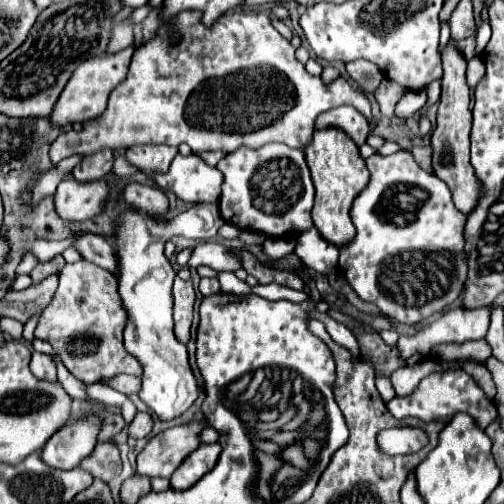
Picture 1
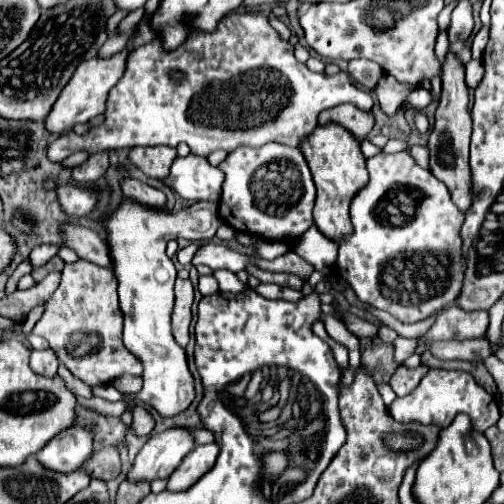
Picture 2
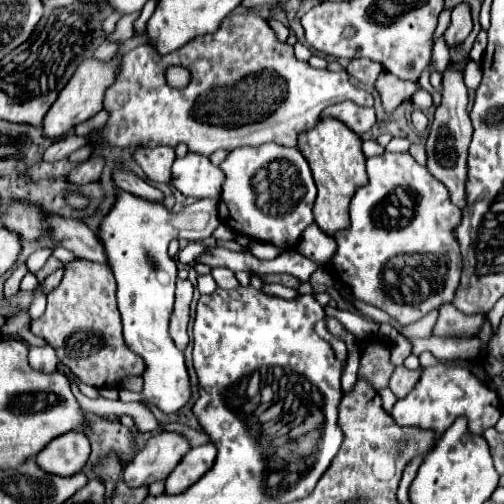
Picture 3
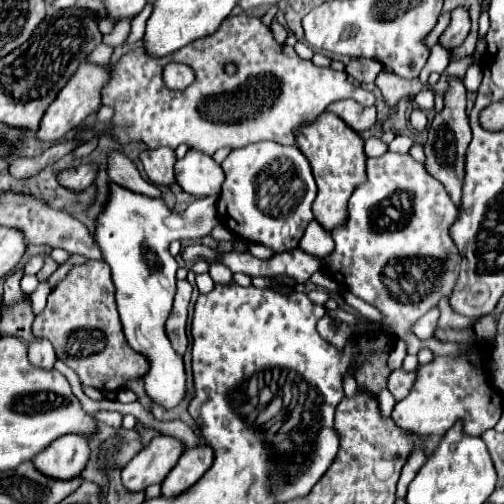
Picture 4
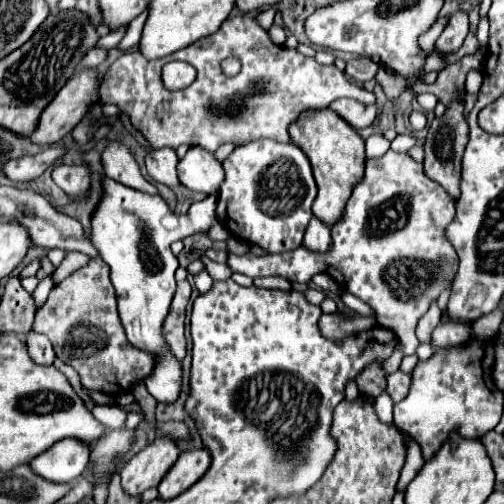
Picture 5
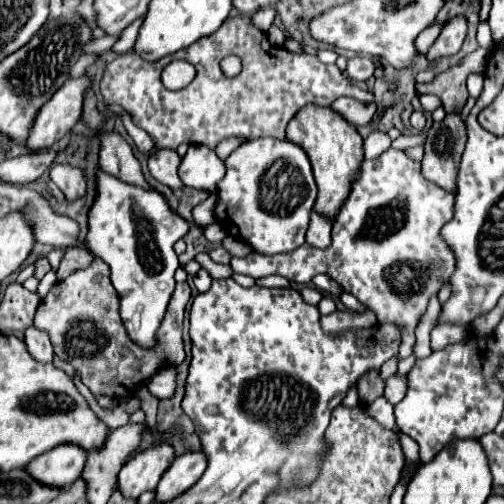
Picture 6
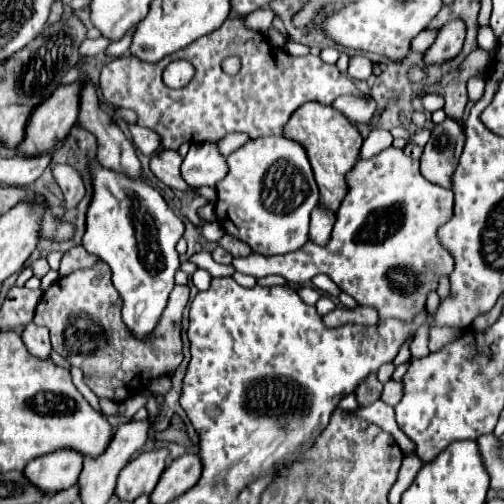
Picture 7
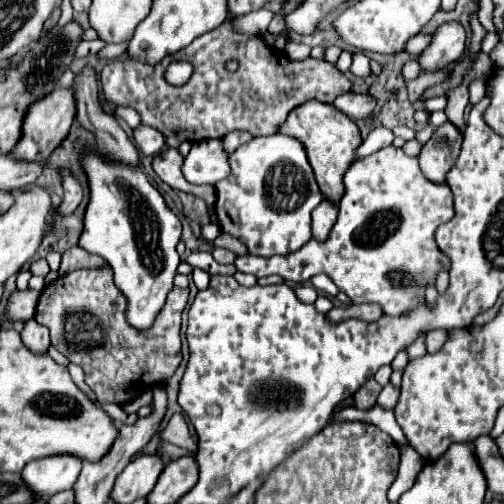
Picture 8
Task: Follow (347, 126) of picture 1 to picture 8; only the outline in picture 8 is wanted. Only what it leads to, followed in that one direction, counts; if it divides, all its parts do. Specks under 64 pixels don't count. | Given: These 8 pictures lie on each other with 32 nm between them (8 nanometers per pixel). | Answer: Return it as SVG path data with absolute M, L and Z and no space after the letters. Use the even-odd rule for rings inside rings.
M342 94L334 100L334 106L342 110L348 118L368 118L376 106L376 98L370 94Z

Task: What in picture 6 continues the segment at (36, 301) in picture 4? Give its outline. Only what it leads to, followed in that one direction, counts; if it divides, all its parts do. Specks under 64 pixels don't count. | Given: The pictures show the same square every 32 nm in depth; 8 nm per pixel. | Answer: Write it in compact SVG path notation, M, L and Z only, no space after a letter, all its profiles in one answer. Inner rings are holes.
M54 270L49 271L39 282L37 292L42 300L49 292L50 288L57 282L56 272Z

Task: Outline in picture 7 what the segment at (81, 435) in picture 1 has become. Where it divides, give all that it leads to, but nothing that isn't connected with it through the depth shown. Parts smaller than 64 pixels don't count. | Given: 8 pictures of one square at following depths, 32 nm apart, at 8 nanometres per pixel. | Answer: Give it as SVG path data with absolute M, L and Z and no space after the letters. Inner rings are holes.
M52 452L32 460L24 468L24 476L44 494L56 494L76 484L82 472L84 456L78 452Z

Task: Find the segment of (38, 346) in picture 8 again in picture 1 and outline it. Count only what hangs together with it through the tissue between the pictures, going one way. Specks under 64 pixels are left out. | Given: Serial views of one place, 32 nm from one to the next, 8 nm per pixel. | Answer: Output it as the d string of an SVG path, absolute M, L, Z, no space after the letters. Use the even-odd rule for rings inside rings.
M32 352L30 368L32 368L32 374L34 374L36 378L42 378L42 380L56 380L56 362L52 360L50 354Z

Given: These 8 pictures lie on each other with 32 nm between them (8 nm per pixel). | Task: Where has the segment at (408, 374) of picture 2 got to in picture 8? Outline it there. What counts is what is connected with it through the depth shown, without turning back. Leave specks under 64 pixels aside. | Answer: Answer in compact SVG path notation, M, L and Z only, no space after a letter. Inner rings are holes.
M386 384L378 396L378 404L386 410L392 410L396 406L396 400L398 400L398 390L392 386L392 384Z

